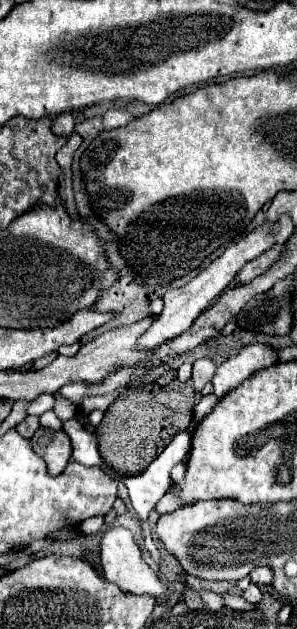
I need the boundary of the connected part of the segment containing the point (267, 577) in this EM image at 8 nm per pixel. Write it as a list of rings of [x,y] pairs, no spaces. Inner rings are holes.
[[[259,566],[259,568],[255,568],[253,572],[251,572],[251,580],[255,582],[255,584],[271,584],[273,582],[273,570],[271,568],[267,568],[267,566]]]

